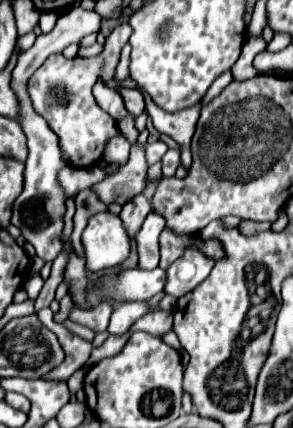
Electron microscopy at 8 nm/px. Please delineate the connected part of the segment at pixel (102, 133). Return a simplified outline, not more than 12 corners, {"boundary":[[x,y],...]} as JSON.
{"boundary":[[132,28],[100,56],[52,54],[28,80],[34,110],[72,166],[102,158],[116,120],[92,86],[108,80]]}

